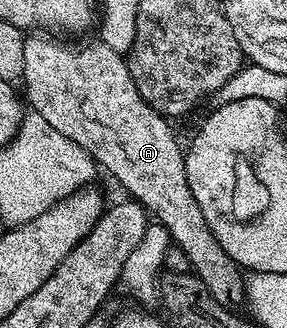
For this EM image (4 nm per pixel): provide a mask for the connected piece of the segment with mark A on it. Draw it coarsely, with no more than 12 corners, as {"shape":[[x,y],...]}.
{"shape":[[101,40],[24,44],[24,98],[156,217],[224,307],[246,297],[169,121]]}

